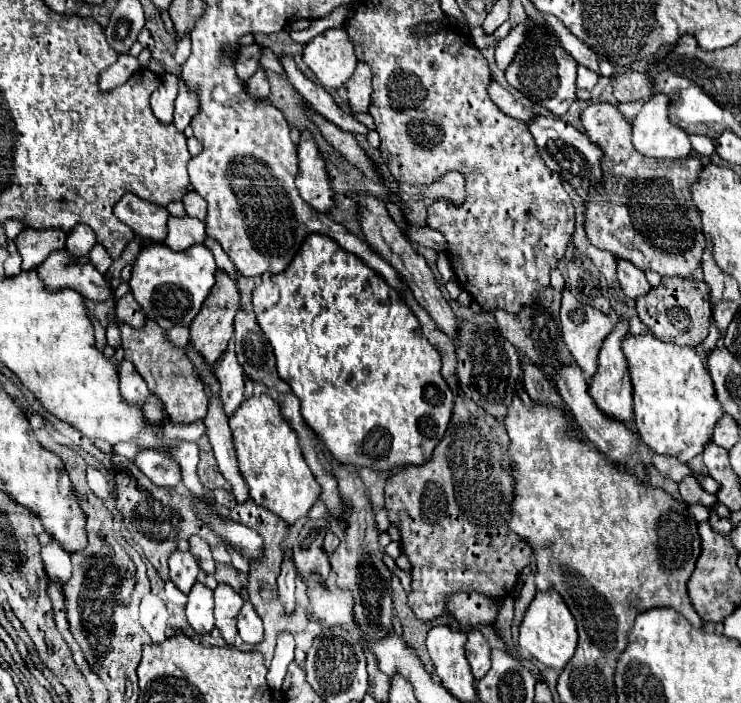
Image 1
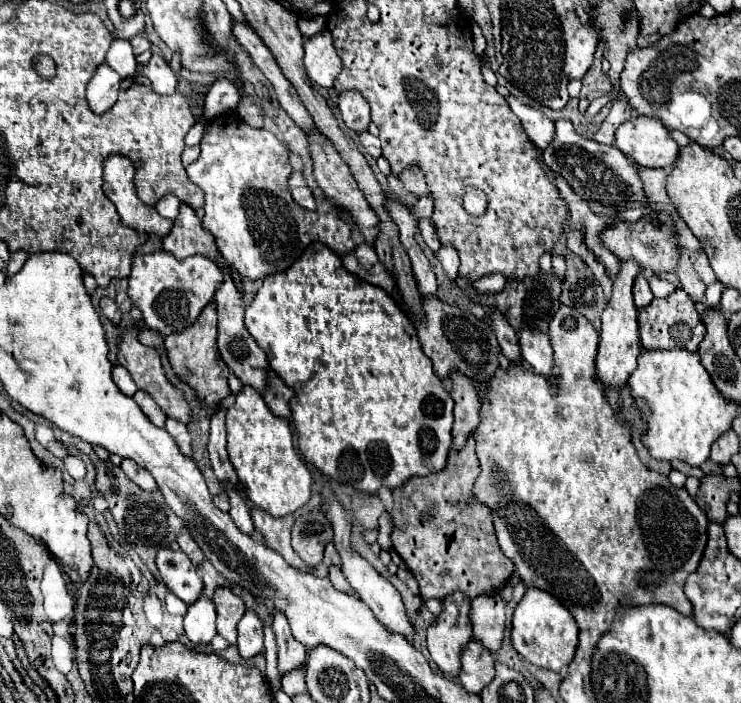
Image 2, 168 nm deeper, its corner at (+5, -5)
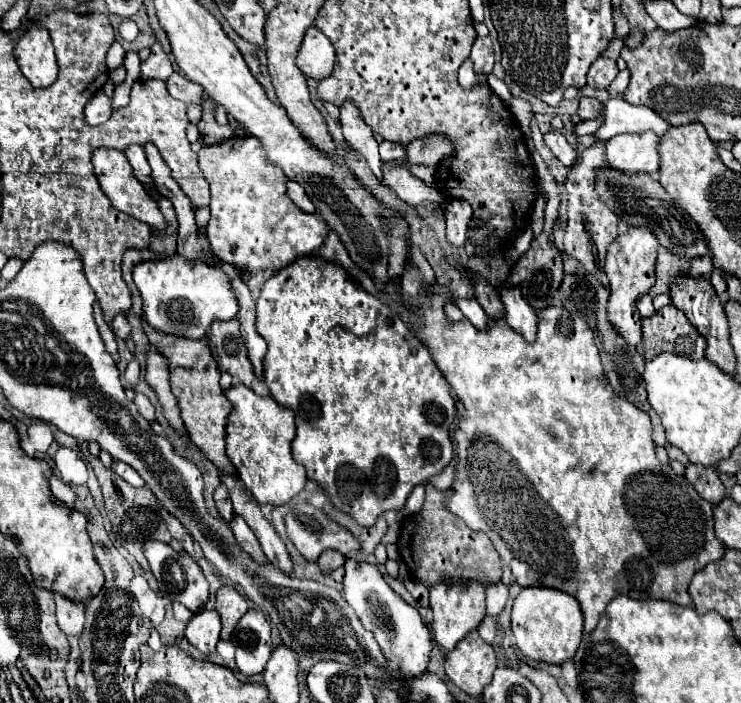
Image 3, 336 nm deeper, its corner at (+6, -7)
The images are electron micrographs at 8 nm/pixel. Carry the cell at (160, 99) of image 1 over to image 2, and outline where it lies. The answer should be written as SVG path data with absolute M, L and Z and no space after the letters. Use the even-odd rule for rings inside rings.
M153 55L151 61L141 67L141 75L149 77L153 83L153 91L157 95L173 95L177 87L177 75L171 71L171 67L163 61L163 57Z

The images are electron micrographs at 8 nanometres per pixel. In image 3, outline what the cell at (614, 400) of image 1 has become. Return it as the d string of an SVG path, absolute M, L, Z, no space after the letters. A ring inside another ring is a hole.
M628 227L624 235L618 235L606 251L606 275L610 279L610 301L608 301L608 319L620 331L620 335L630 343L638 345L642 331L640 331L640 313L636 311L636 301L642 293L656 281L656 255L660 243L648 227Z

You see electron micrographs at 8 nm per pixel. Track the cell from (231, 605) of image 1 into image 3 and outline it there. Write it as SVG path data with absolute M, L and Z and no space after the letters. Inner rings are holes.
M220 587L216 593L216 611L222 619L222 639L228 639L240 617L248 611L248 603L234 587Z

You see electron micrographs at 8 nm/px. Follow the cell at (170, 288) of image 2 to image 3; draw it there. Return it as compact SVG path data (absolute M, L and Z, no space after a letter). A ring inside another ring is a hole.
M174 255L170 259L142 261L134 267L134 283L144 301L146 321L170 335L204 339L214 321L234 319L240 311L230 277L220 267L198 259L182 259L180 255Z

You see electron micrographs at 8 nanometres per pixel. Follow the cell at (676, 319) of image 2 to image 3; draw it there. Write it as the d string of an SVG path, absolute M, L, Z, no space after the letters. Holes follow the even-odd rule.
M668 305L656 311L654 317L642 319L642 349L646 361L652 361L664 351L696 361L704 359L706 339L696 333L680 309Z

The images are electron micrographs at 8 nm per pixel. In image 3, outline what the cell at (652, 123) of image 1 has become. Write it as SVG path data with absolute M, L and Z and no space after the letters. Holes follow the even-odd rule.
M652 131L632 133L632 135L614 135L606 141L606 165L632 173L654 173L658 171L658 135Z

